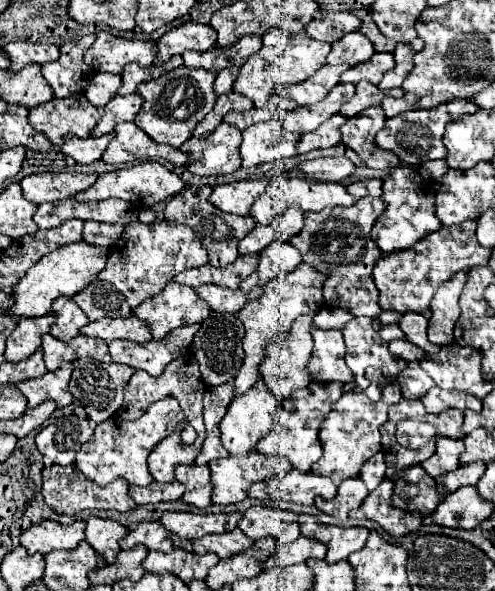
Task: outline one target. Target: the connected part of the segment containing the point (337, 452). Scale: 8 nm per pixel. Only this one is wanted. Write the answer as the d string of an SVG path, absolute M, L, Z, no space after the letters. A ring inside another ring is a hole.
M388 383L384 387L380 401L370 401L364 395L352 395L352 393L342 395L332 405L332 411L328 413L328 417L324 419L320 427L320 441L322 441L324 455L320 457L320 461L316 461L316 465L312 465L312 473L328 475L336 485L340 485L348 477L356 477L364 461L368 461L374 453L380 451L380 431L378 429L388 419L388 407L400 401L402 401L400 385L394 385L394 383ZM394 387L398 389L398 393L392 393Z

